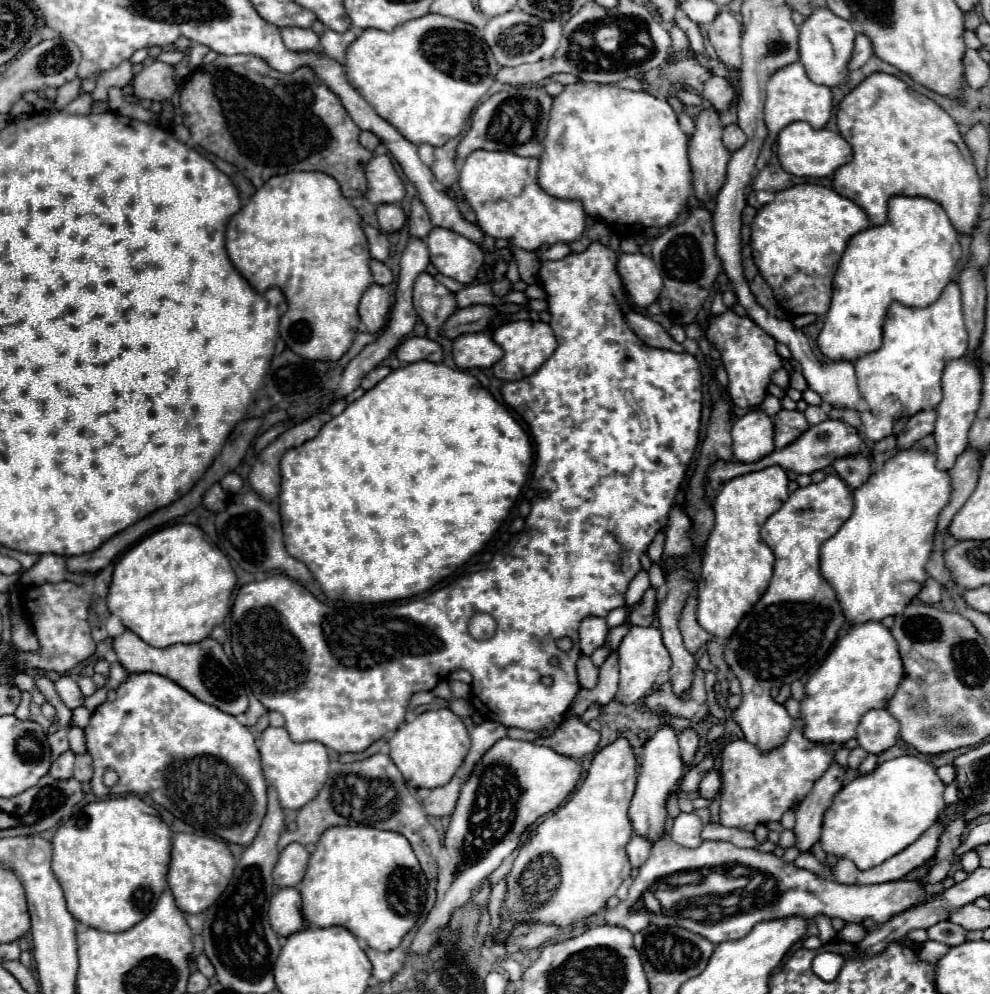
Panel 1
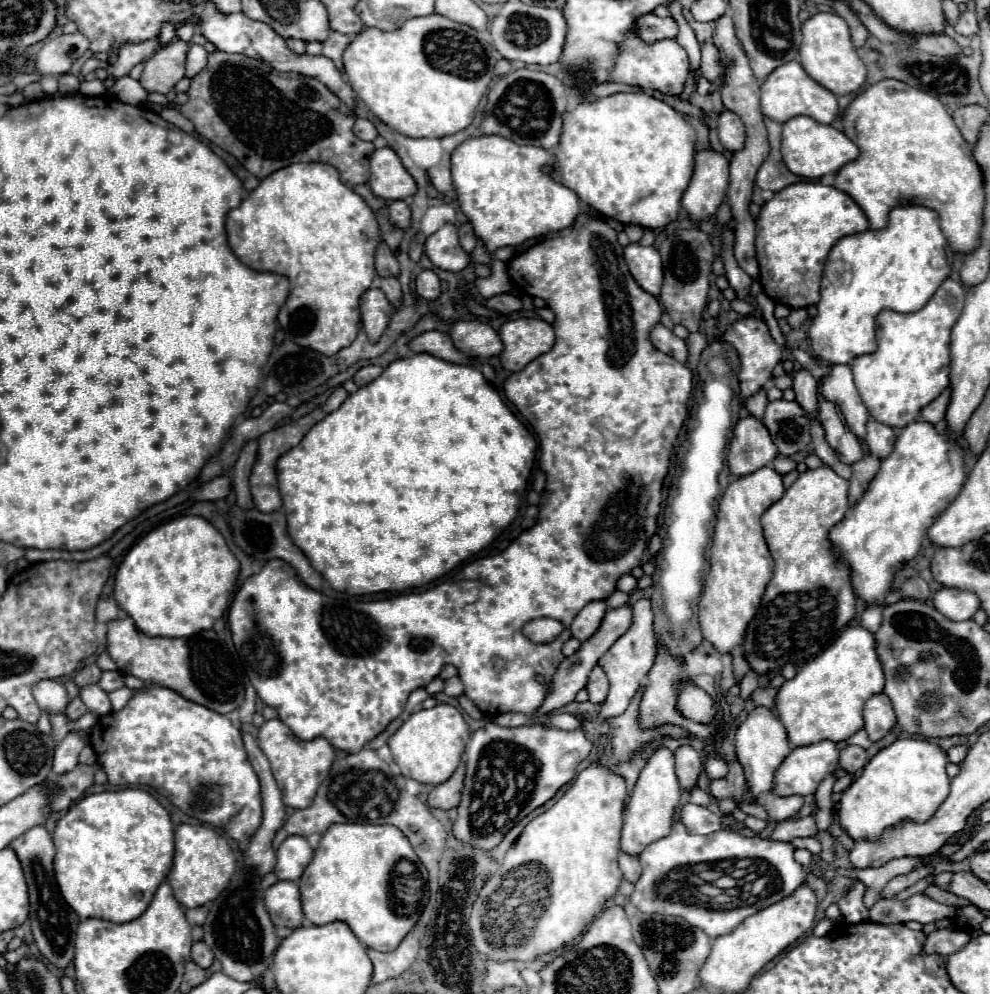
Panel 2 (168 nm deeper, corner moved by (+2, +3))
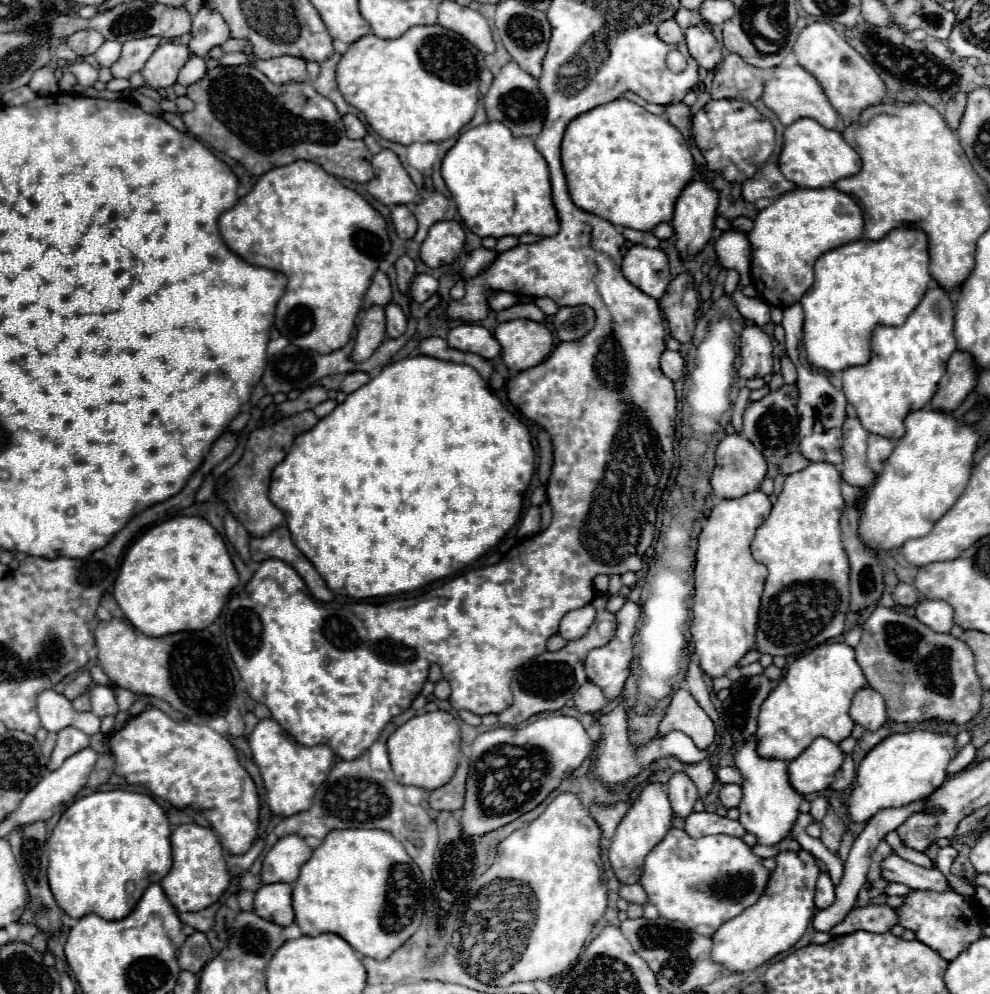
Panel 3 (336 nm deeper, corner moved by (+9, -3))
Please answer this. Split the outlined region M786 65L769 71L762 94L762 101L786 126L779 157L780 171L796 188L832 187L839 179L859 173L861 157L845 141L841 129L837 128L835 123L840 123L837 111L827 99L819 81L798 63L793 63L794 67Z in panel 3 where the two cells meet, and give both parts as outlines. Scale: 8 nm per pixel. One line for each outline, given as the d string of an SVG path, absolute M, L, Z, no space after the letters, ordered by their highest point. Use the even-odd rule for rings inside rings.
M793 63L794 67L786 67L786 65L774 67L772 71L769 71L762 94L765 105L777 114L784 126L791 125L799 119L810 118L826 129L837 129L838 125L835 123L840 123L837 111L827 99L819 81L798 63Z
M803 118L786 126L782 135L779 168L783 176L796 188L825 189L836 181L859 173L862 161L857 151L845 141L841 129L826 129L810 118Z

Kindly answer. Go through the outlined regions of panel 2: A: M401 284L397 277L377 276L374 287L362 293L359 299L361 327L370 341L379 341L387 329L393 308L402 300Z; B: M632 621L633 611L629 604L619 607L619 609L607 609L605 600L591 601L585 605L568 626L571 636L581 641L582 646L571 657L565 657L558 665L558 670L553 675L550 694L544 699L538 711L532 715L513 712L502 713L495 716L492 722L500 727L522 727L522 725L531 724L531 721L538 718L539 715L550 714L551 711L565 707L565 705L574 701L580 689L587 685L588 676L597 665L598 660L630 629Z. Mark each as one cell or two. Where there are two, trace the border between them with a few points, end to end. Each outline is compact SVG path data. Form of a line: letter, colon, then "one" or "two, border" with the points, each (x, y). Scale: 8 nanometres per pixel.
A: two, border (374, 287), (376, 286), (380, 289), (393, 307)
B: two, border (607, 609), (597, 629), (582, 642)

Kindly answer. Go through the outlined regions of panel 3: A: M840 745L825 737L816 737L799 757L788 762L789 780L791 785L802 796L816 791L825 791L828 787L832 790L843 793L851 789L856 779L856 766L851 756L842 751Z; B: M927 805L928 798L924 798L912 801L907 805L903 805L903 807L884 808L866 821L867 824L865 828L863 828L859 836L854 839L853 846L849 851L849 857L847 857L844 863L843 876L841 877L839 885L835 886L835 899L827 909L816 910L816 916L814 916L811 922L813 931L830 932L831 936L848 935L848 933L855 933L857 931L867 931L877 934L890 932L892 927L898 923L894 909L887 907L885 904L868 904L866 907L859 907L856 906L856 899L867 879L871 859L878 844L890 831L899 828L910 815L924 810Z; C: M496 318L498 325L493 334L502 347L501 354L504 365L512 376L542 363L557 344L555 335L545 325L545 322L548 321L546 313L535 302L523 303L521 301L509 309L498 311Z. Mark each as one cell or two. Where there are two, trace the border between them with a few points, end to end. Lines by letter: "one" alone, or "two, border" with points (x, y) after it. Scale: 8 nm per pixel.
A: two, border (846, 755), (834, 774), (830, 786)
B: two, border (855, 905), (842, 919), (830, 932)
C: two, border (544, 322), (528, 318), (517, 318), (498, 323)

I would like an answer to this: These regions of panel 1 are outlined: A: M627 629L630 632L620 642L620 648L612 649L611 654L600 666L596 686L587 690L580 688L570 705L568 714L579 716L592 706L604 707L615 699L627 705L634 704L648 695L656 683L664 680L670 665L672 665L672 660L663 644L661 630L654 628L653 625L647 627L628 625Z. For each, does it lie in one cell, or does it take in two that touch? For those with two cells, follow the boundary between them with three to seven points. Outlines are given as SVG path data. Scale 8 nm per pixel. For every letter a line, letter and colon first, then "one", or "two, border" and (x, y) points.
A: two, border (615, 649), (618, 666), (618, 684), (615, 698)

